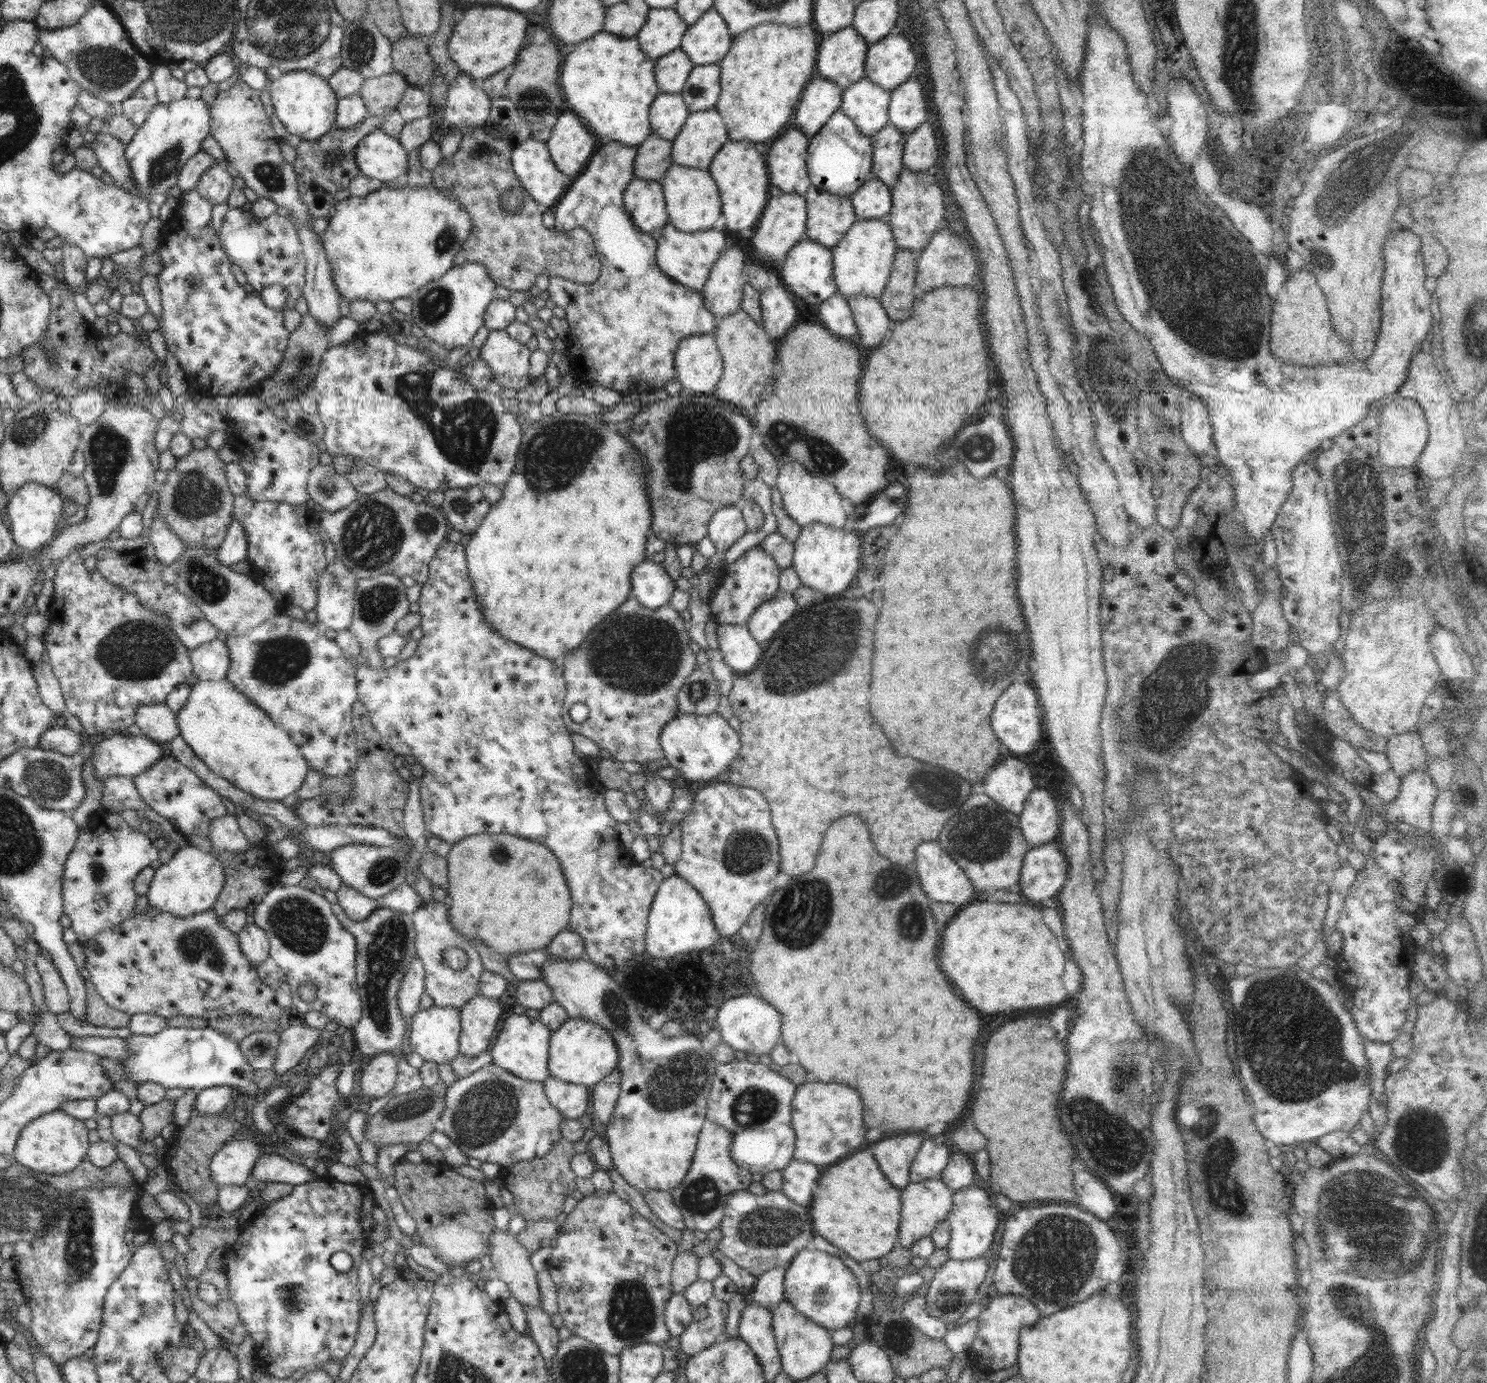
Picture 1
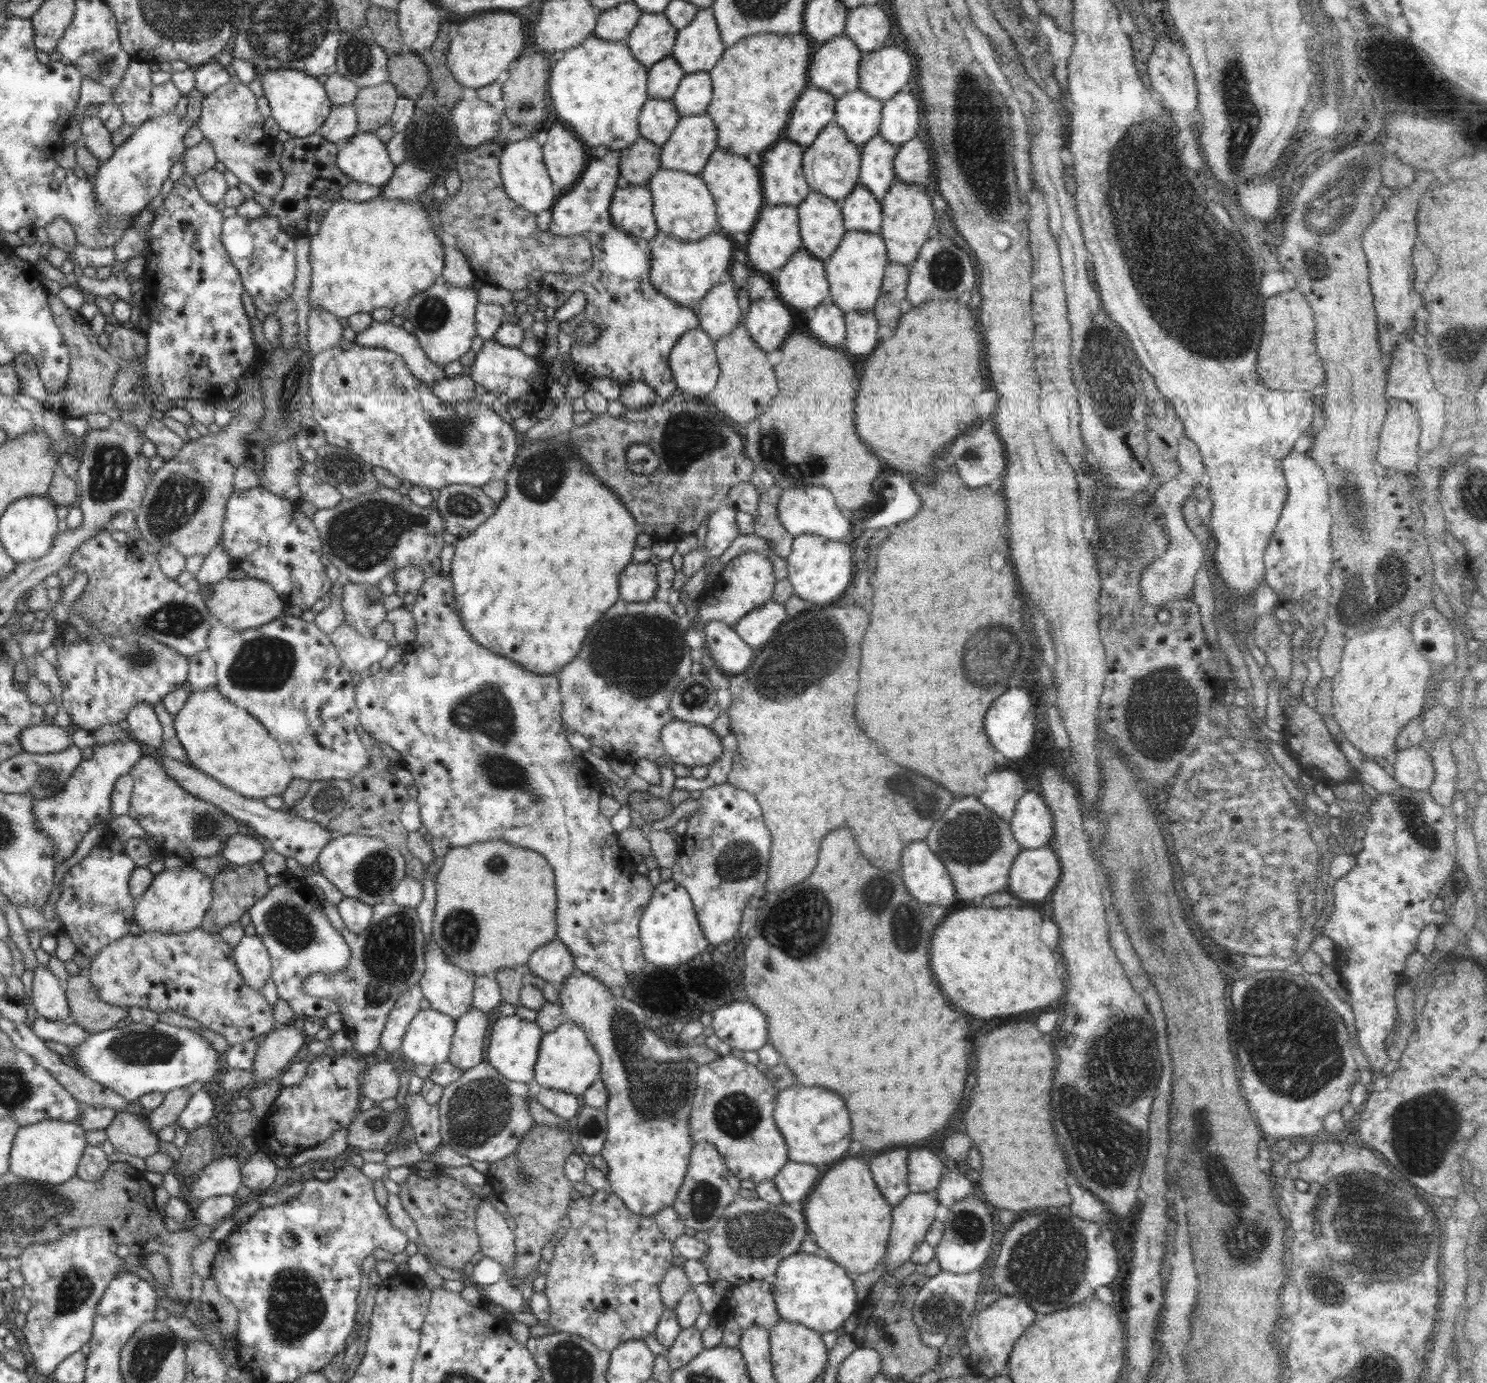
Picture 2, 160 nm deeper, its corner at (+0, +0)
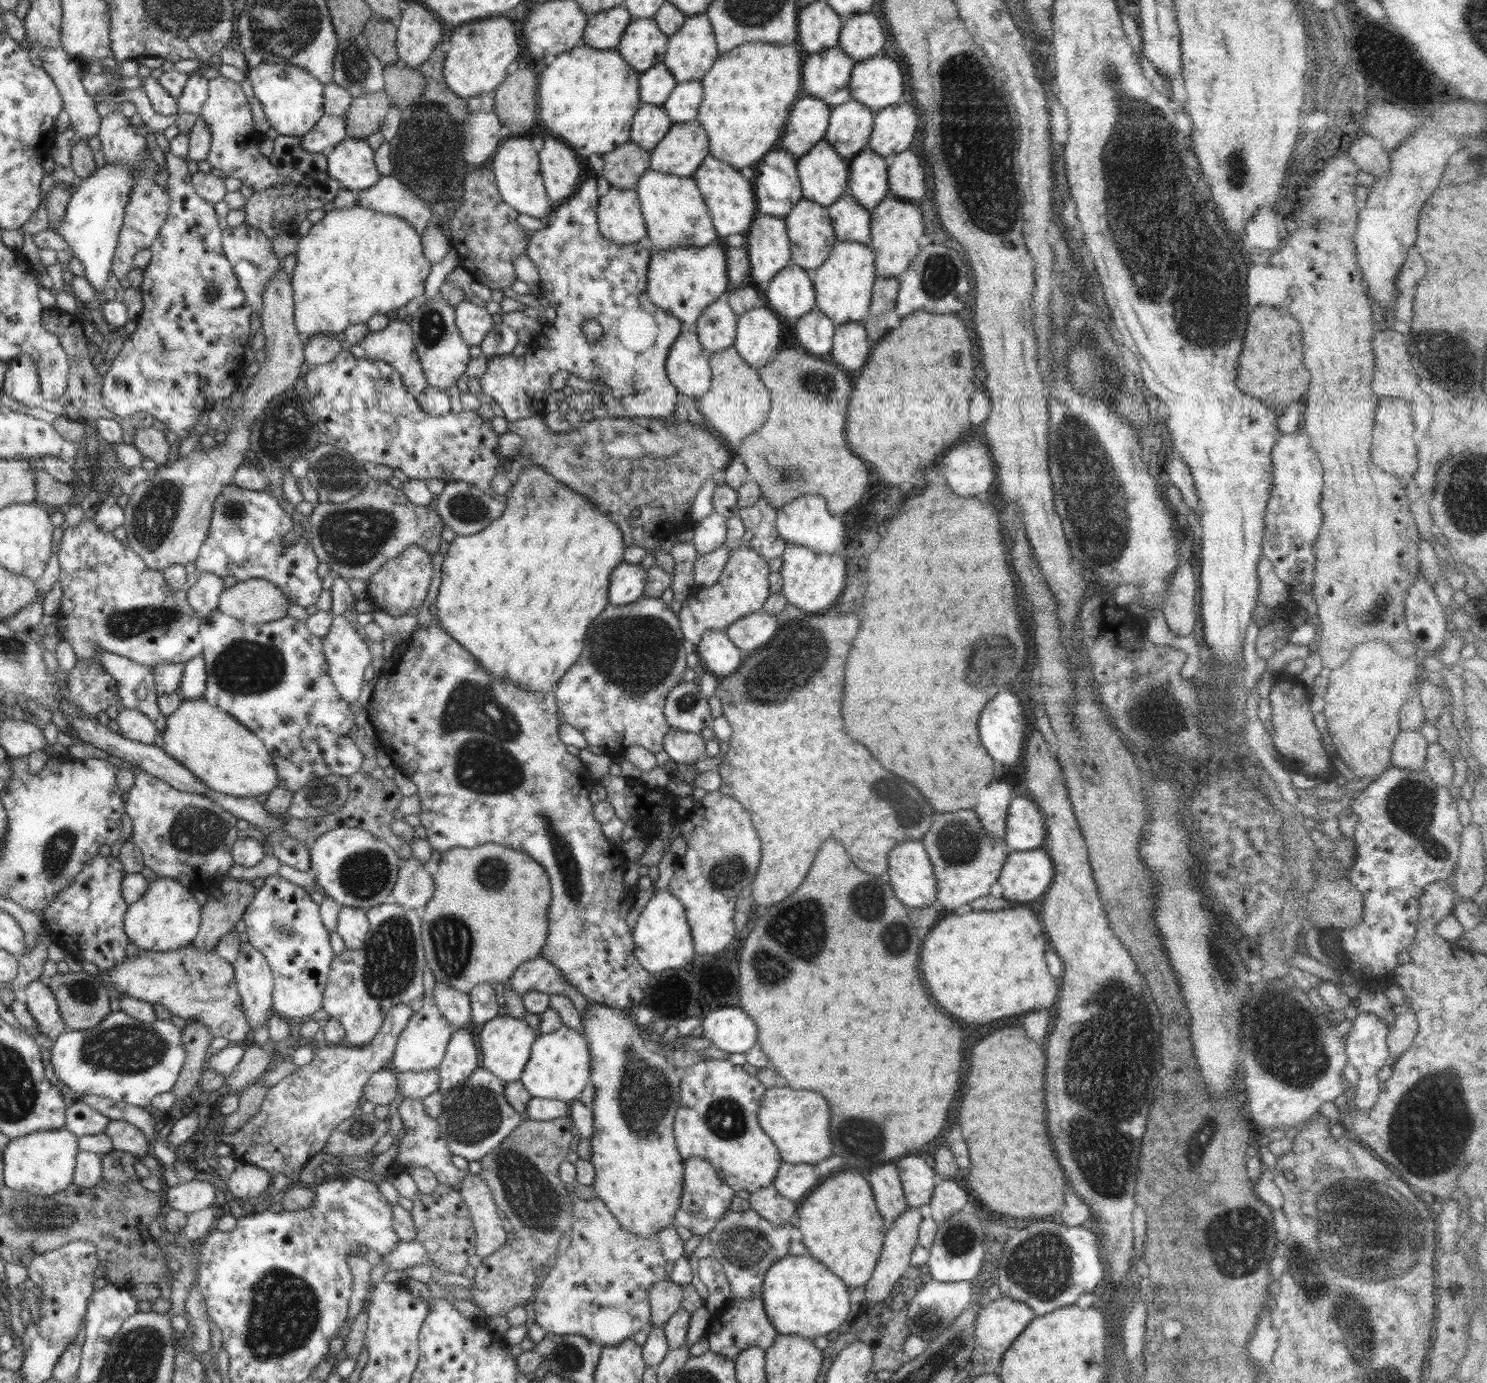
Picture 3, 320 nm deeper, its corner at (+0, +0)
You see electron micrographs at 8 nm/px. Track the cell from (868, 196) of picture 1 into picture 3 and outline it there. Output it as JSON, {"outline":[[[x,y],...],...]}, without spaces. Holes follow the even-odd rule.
{"outline":[[[849,192],[839,196],[827,209],[837,240],[853,240],[869,246],[871,243],[870,210],[860,206]]]}

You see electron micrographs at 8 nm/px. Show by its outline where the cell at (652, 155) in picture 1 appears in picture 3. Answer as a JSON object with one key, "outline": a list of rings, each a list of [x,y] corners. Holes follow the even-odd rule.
{"outline":[[[628,141],[602,155],[602,177],[616,188],[634,189],[644,171],[650,169],[651,151]]]}

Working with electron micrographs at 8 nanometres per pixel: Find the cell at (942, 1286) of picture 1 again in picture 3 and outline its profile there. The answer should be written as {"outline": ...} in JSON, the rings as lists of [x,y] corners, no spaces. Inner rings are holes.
{"outline":[[[932,1279],[928,1283],[922,1285],[916,1291],[912,1302],[907,1305],[906,1326],[911,1334],[919,1336],[924,1340],[935,1339],[946,1330],[952,1321],[959,1317],[967,1306],[971,1303],[973,1288],[973,1280],[961,1280],[960,1282],[940,1282]]]}

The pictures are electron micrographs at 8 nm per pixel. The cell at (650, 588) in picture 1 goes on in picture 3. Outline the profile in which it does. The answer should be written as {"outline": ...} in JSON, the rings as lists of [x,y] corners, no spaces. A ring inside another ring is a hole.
{"outline":[[[622,562],[610,573],[608,601],[610,605],[626,605],[643,596],[647,570],[640,563]]]}

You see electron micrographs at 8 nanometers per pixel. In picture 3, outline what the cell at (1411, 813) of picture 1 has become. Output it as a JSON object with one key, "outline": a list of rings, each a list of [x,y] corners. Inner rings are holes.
{"outline":[[[1401,729],[1392,750],[1394,766],[1411,771],[1423,771],[1427,748],[1428,742],[1422,733]]]}

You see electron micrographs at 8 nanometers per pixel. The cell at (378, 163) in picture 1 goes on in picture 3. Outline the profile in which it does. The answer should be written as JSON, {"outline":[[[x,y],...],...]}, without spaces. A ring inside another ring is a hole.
{"outline":[[[344,139],[339,142],[331,153],[327,154],[327,173],[330,178],[334,178],[340,184],[352,191],[363,191],[370,188],[381,177],[374,164],[375,150],[370,148],[366,140]]]}

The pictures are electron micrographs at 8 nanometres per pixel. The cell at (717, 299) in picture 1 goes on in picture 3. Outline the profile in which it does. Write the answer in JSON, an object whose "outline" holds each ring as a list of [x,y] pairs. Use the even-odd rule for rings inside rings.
{"outline":[[[713,302],[706,307],[694,324],[698,340],[711,353],[733,346],[736,336],[737,315],[728,302]]]}

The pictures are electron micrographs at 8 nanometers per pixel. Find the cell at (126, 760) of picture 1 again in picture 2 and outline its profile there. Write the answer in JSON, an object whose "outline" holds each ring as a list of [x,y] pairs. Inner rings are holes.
{"outline":[[[129,737],[124,742],[114,742],[105,746],[96,745],[93,749],[92,758],[80,761],[60,792],[43,799],[33,798],[32,812],[35,814],[37,826],[55,844],[53,854],[55,863],[69,859],[76,852],[80,841],[91,826],[111,819],[108,796],[112,794],[119,776],[129,773],[132,765],[144,756],[147,748]]]}

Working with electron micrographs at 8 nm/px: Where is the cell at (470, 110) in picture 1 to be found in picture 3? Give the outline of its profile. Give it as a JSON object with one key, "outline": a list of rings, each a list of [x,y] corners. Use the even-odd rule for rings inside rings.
{"outline":[[[493,110],[490,112],[470,112],[466,115],[463,125],[464,160],[475,168],[489,163],[502,142],[501,128],[500,119]]]}

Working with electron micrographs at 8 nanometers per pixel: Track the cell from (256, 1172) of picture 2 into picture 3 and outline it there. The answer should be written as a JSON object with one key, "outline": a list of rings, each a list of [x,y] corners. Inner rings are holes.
{"outline":[[[238,1161],[223,1188],[229,1189],[230,1196],[236,1201],[232,1208],[236,1208],[240,1201],[253,1201],[258,1194],[268,1190],[273,1178],[274,1176],[257,1166]]]}

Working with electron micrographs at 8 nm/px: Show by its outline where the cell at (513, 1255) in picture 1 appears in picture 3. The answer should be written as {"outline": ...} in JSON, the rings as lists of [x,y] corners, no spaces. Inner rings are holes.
{"outline":[[[468,1173],[462,1180],[461,1187],[457,1187],[468,1205],[471,1220],[474,1224],[475,1232],[477,1235],[476,1252],[482,1259],[493,1252],[496,1252],[502,1245],[505,1245],[506,1235],[508,1234],[508,1228],[505,1221],[500,1219],[498,1215],[498,1207],[493,1199],[490,1187],[487,1182],[477,1174]]]}

